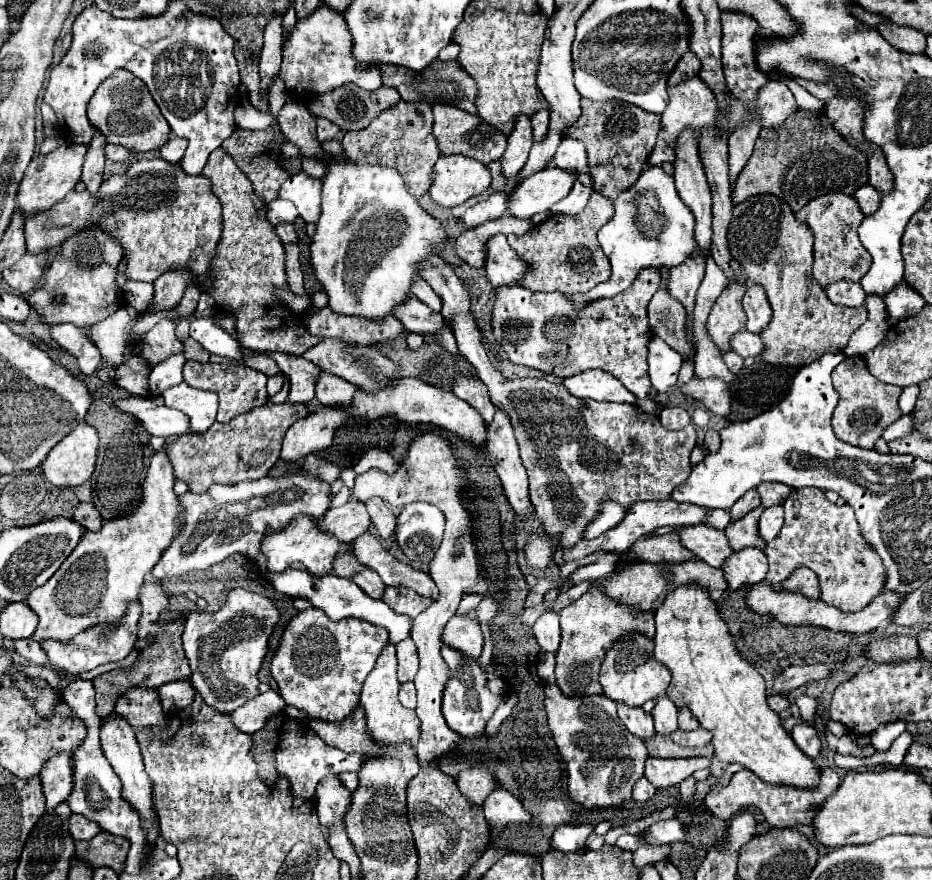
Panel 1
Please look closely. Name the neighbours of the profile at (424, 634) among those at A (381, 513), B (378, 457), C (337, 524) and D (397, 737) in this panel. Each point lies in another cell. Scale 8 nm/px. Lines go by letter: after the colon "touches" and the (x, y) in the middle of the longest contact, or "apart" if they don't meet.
A: touches (381, 498)
B: touches (380, 469)
C: touches (357, 499)
D: touches (420, 727)

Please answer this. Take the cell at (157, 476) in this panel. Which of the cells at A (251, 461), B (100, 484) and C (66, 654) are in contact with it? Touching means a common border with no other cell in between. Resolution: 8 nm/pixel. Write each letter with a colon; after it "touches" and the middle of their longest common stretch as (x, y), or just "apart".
A: touches (170, 463)
B: touches (135, 503)
C: touches (89, 626)

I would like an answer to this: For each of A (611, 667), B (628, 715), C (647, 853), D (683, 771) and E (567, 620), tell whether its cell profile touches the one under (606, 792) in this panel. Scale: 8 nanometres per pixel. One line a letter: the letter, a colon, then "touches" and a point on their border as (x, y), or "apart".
A: touches (609, 698)
B: touches (625, 725)
C: apart
D: touches (644, 765)
E: touches (575, 696)

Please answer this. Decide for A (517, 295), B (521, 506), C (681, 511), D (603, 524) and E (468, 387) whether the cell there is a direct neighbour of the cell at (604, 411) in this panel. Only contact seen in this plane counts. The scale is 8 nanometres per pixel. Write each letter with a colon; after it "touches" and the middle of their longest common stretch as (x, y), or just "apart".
A: touches (645, 411)
B: touches (519, 456)
C: touches (647, 500)
D: touches (600, 512)
E: touches (487, 392)

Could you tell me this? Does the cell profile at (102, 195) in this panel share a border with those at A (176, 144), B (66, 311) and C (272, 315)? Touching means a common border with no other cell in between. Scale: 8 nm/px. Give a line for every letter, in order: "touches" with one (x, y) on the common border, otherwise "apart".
A: touches (166, 160)
B: touches (103, 232)
C: touches (221, 231)

